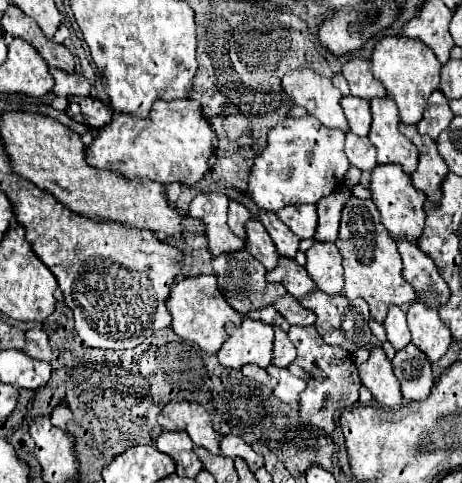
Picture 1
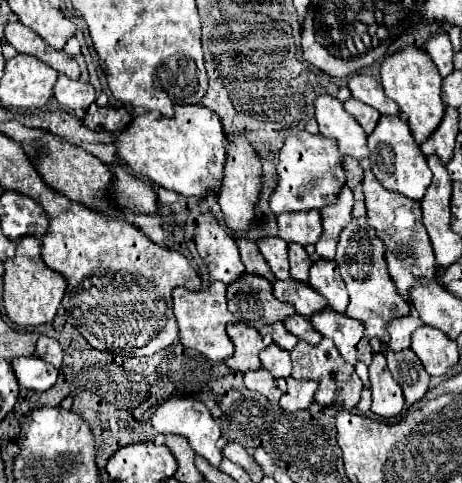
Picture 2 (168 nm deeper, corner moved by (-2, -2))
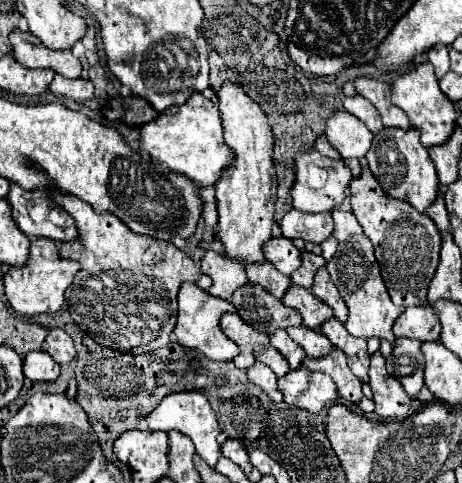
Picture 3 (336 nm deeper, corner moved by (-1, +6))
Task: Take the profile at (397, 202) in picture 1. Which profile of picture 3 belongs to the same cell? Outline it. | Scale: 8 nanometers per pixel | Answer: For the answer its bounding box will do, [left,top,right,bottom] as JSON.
[351,168,441,306]

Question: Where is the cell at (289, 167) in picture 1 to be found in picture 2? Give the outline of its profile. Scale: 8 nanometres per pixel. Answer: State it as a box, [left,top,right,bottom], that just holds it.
[270,132,346,214]

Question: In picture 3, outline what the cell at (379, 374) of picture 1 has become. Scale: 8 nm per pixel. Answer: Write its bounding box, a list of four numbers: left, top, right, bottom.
[369,352,411,418]

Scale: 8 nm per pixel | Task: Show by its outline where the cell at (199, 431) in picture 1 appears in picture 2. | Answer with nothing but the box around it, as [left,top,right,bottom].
[152,398,222,466]

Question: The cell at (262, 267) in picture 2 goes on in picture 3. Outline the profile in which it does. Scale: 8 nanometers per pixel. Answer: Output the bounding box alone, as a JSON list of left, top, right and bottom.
[245,260,291,300]

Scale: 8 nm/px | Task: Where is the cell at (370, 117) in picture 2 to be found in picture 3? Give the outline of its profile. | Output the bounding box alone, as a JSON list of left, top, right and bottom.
[343,94,383,134]

